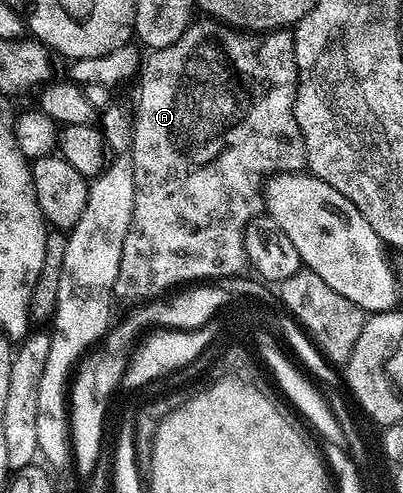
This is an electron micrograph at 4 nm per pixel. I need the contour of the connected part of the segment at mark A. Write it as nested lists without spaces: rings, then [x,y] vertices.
[[[201,21],[205,23],[190,22],[186,31],[174,44],[167,45],[166,48],[150,50],[144,56],[143,62],[139,67],[139,76],[141,75],[141,88],[137,91],[137,116],[131,119],[131,158],[133,160],[133,180],[137,188],[135,189],[135,205],[133,206],[133,216],[131,217],[131,229],[127,233],[127,241],[123,241],[123,257],[119,261],[119,277],[115,281],[114,296],[118,300],[126,299],[129,305],[144,304],[150,300],[160,300],[166,294],[168,287],[170,289],[180,288],[182,285],[200,284],[202,281],[222,281],[225,279],[235,279],[246,274],[246,269],[250,266],[247,255],[247,249],[244,248],[245,230],[250,222],[265,211],[265,193],[264,186],[267,181],[277,175],[291,175],[301,173],[306,170],[307,160],[305,158],[305,142],[303,133],[297,124],[295,117],[295,101],[297,100],[297,62],[295,61],[295,45],[293,44],[292,30],[282,29],[280,31],[270,31],[268,33],[240,33],[235,29],[230,29],[216,21]]]

